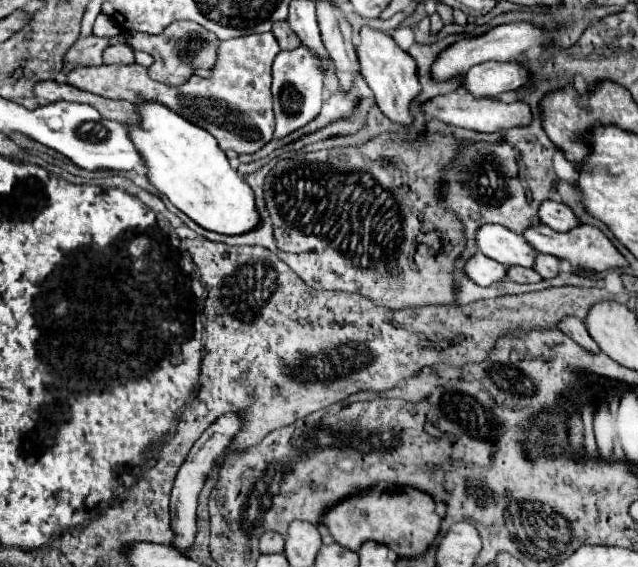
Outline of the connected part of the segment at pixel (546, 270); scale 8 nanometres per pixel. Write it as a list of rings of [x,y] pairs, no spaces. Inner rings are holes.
[[[539,254],[537,256],[537,264],[535,264],[533,270],[539,272],[543,278],[555,278],[559,274],[559,260],[555,256]]]

